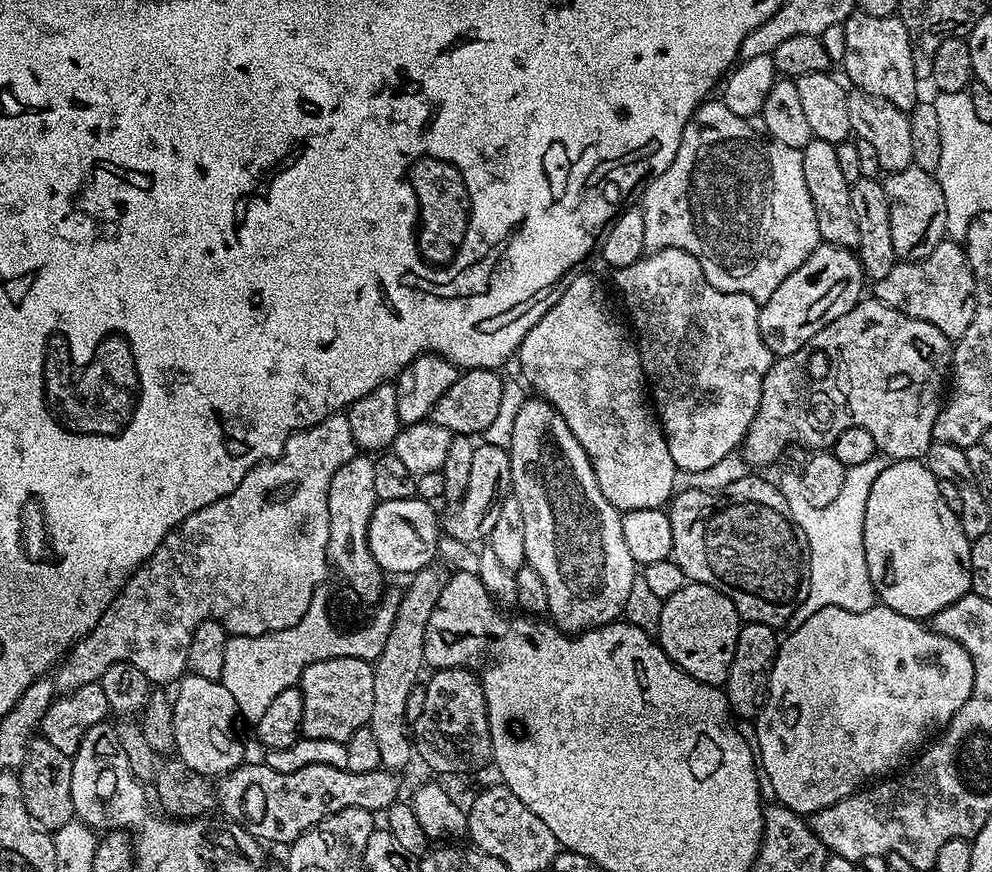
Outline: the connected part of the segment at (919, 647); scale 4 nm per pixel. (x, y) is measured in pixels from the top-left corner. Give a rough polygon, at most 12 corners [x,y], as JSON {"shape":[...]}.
{"shape":[[883,606],[783,637],[755,717],[779,803],[887,777],[974,686]]}

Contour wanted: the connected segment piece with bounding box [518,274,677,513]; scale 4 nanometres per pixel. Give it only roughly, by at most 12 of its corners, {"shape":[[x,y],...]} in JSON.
{"shape":[[591,274],[518,349],[621,513],[677,470],[640,349]]}

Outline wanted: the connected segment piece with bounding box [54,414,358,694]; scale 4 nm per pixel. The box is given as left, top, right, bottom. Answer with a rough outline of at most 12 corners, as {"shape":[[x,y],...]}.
{"shape":[[347,415],[166,534],[54,672],[179,681],[196,627],[294,628],[330,573]]}

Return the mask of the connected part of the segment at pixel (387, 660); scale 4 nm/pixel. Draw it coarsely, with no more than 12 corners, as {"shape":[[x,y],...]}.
{"shape":[[426,634],[386,638],[368,724],[381,765],[414,756],[406,698],[426,668]]}

